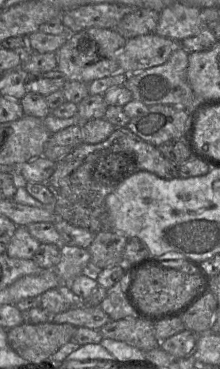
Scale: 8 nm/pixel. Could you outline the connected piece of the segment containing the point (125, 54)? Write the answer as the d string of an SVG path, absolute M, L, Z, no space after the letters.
M156 33L127 39L118 54L120 71L129 74L162 65L179 46L178 41Z

